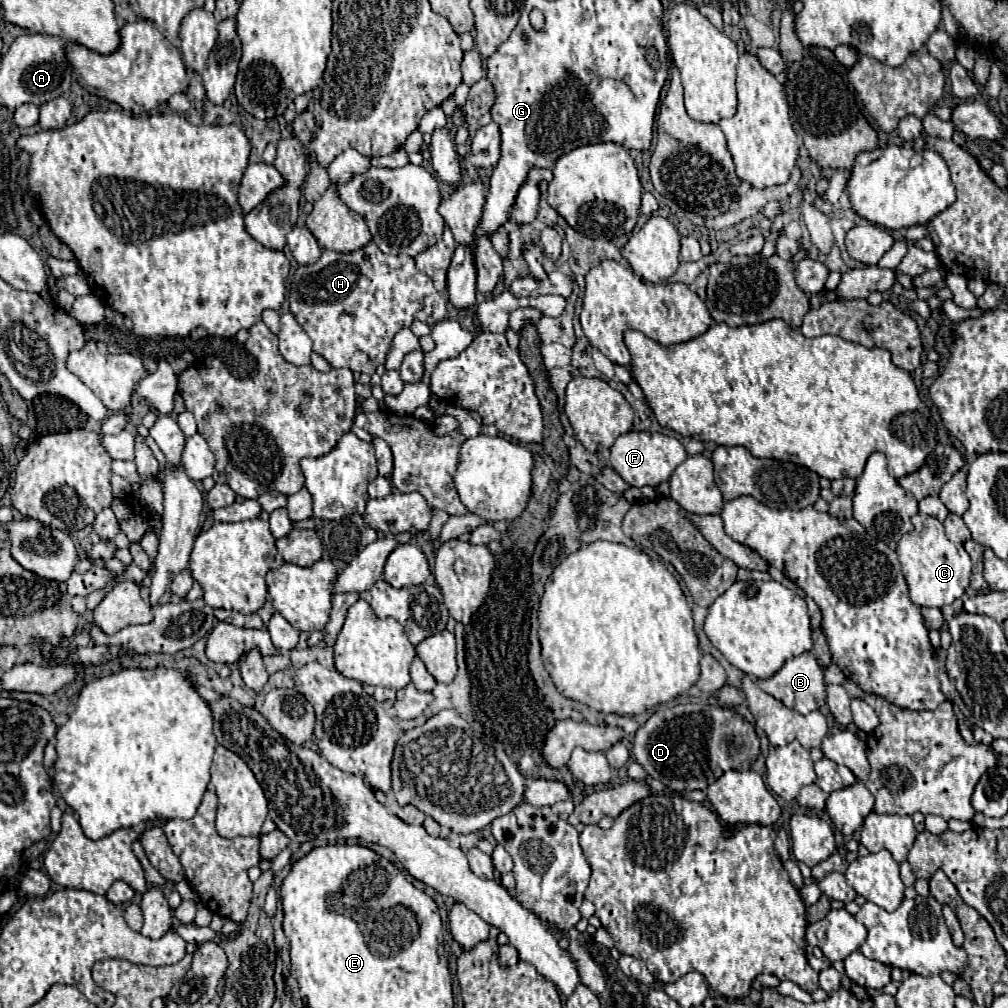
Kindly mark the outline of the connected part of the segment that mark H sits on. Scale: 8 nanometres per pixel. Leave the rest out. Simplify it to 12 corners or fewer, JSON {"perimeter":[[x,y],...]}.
{"perimeter":[[322,250],[288,310],[332,368],[372,376],[392,336],[444,320],[412,256]]}

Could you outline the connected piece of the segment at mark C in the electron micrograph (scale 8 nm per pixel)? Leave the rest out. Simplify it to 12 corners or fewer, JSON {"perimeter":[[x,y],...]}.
{"perimeter":[[916,514],[896,554],[918,606],[952,604],[972,572],[962,544]]}

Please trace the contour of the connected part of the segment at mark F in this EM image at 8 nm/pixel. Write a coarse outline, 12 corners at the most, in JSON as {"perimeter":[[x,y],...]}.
{"perimeter":[[622,434],[612,468],[630,486],[668,482],[688,458],[674,436]]}

